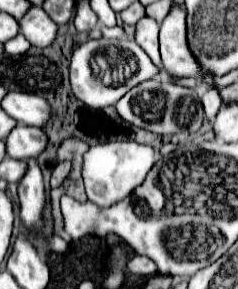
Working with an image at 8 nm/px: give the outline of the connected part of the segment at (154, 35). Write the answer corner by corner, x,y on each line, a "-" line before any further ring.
147,18
137,26
137,44
149,54
157,68
161,68
159,58
159,24
153,18

